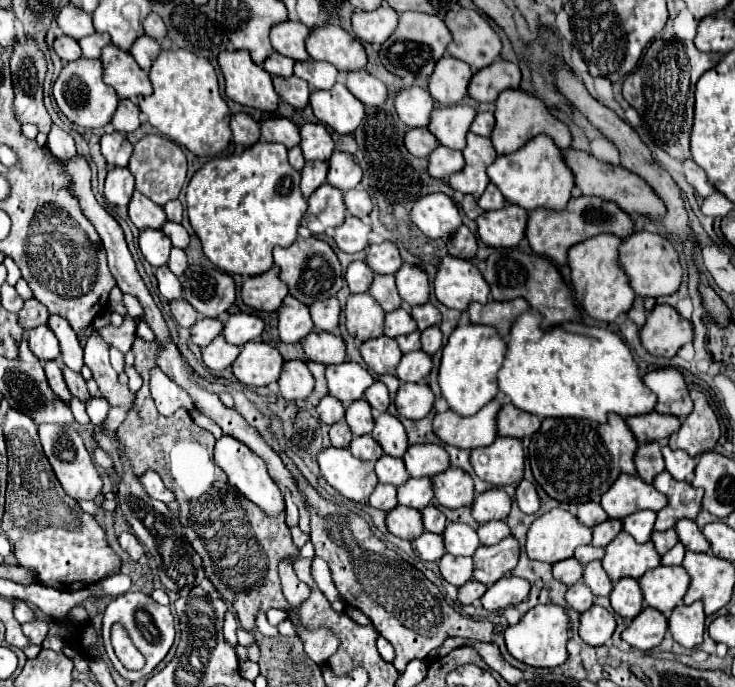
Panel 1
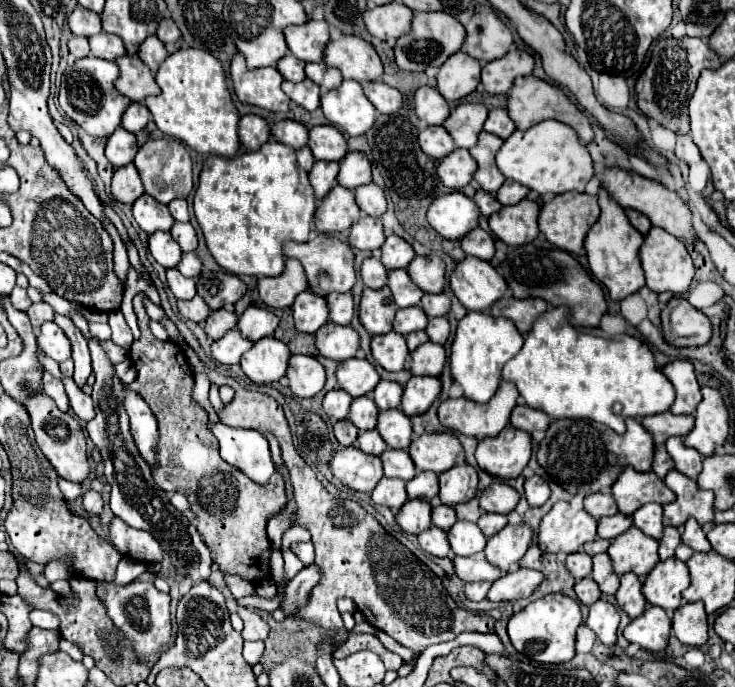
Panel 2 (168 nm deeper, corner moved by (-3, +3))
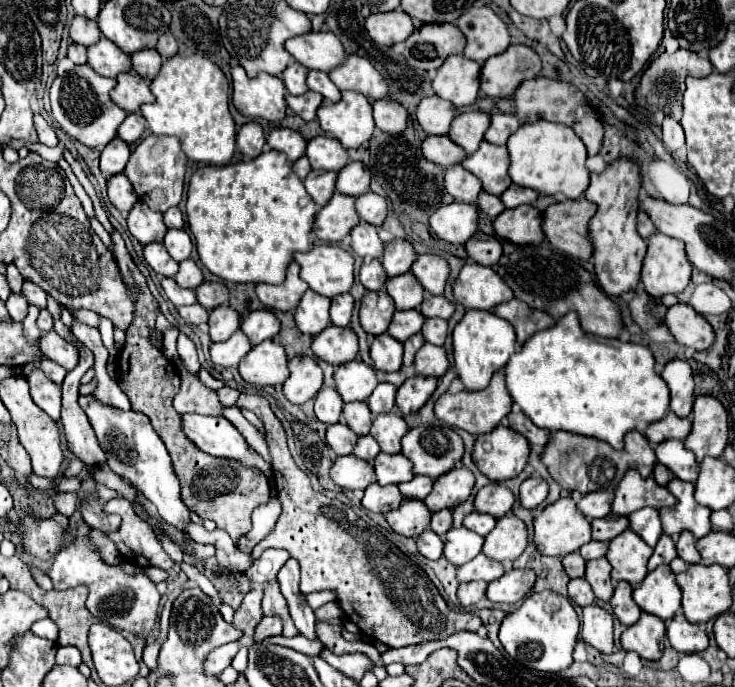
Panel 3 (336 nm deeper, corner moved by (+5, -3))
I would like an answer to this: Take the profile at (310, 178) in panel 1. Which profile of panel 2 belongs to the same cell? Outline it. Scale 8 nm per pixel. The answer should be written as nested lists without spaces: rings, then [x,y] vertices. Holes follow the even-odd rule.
[[[316,162],[314,164],[314,168],[310,170],[310,184],[318,200],[324,198],[336,186],[338,170],[340,170],[338,162]]]

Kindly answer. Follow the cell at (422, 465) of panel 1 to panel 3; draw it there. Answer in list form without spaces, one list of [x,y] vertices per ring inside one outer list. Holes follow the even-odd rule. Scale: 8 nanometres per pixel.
[[[416,426],[402,438],[402,454],[412,462],[416,476],[436,480],[460,462],[464,454],[462,438],[454,428],[442,426]]]

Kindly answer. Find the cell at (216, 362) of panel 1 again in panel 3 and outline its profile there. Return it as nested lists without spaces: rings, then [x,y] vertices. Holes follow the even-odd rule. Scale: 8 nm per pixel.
[[[236,330],[228,340],[210,346],[210,358],[216,366],[230,368],[230,366],[238,366],[238,362],[248,354],[250,348],[252,346],[248,338],[240,330]]]

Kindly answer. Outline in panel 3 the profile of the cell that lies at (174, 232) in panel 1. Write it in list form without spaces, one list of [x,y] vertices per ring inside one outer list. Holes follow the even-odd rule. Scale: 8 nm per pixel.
[[[168,230],[164,236],[164,246],[168,248],[170,256],[176,262],[182,262],[186,258],[190,258],[192,252],[192,240],[184,230]]]

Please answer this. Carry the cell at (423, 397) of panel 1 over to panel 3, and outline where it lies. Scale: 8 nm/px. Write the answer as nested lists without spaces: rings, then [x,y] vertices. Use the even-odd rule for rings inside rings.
[[[412,376],[396,392],[396,406],[404,416],[416,414],[436,390],[436,378]]]

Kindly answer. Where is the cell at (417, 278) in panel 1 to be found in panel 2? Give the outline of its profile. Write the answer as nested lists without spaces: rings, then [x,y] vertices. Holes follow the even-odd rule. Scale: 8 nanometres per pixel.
[[[416,256],[408,264],[410,278],[428,294],[440,294],[446,284],[446,264],[438,256]]]

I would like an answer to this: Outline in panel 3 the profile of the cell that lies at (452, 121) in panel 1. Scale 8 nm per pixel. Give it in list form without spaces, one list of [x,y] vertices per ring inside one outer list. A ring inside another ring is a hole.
[[[464,112],[452,120],[448,136],[452,142],[460,144],[466,154],[474,154],[488,124],[490,116],[486,112]]]

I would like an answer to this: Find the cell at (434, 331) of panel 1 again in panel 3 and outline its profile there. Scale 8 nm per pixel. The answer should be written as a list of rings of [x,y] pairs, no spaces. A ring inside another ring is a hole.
[[[428,318],[422,326],[422,336],[428,344],[434,344],[434,346],[442,346],[444,340],[446,340],[446,332],[448,332],[448,326],[442,318]]]

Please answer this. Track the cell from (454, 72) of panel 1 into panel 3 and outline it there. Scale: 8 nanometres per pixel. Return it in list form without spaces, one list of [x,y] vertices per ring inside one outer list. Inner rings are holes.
[[[448,56],[448,60],[438,68],[432,88],[440,98],[452,102],[456,108],[468,106],[478,98],[478,76],[480,64],[464,56]]]

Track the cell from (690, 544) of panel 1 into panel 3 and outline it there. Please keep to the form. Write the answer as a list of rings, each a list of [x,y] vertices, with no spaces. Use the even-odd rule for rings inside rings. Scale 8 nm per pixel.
[[[688,530],[680,532],[678,542],[676,542],[676,550],[678,550],[678,556],[680,556],[684,562],[688,562],[688,564],[700,562],[700,554],[698,554],[698,550],[696,550],[696,538],[692,536],[692,532],[688,532]]]

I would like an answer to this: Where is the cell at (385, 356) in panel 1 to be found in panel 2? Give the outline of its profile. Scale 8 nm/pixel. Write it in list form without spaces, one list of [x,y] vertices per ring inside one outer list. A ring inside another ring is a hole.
[[[398,332],[374,336],[372,338],[372,354],[374,354],[374,360],[382,368],[398,372],[398,370],[404,368],[404,362],[406,362],[406,356],[408,356],[406,338]]]

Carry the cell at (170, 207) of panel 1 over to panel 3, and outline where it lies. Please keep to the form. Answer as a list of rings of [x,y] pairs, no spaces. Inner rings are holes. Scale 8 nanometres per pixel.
[[[170,208],[164,212],[164,224],[168,228],[182,228],[184,220],[182,220],[182,212],[178,208]]]

